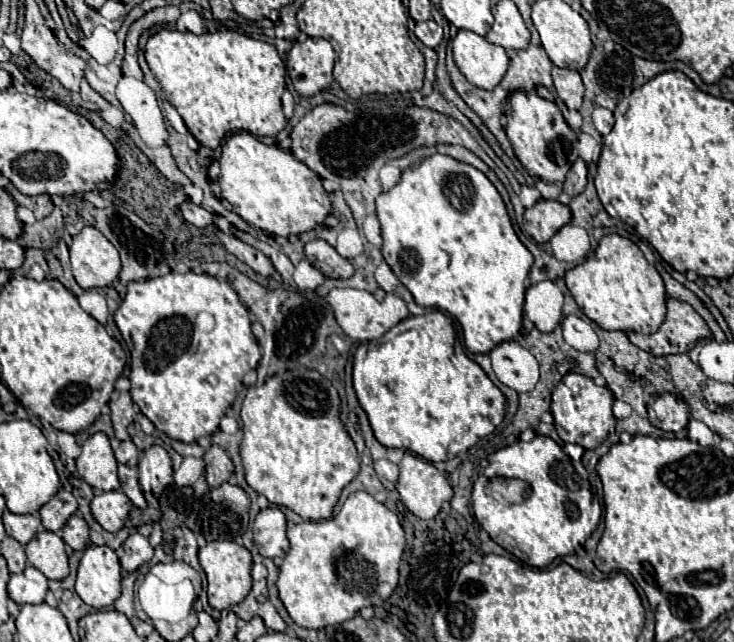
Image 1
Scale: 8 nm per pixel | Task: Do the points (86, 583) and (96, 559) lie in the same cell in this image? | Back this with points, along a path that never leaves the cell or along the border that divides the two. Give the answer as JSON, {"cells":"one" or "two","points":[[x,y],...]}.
{"cells":"one","points":[[103,578]]}

